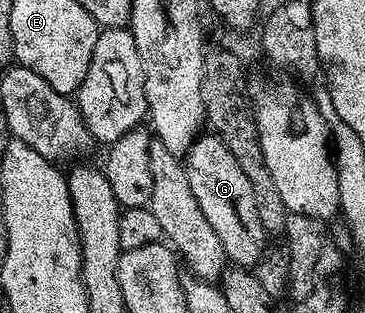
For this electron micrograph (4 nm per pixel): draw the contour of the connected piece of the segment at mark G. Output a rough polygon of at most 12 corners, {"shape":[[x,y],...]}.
{"shape":[[215,133],[184,163],[192,194],[235,267],[268,247],[252,184]]}

